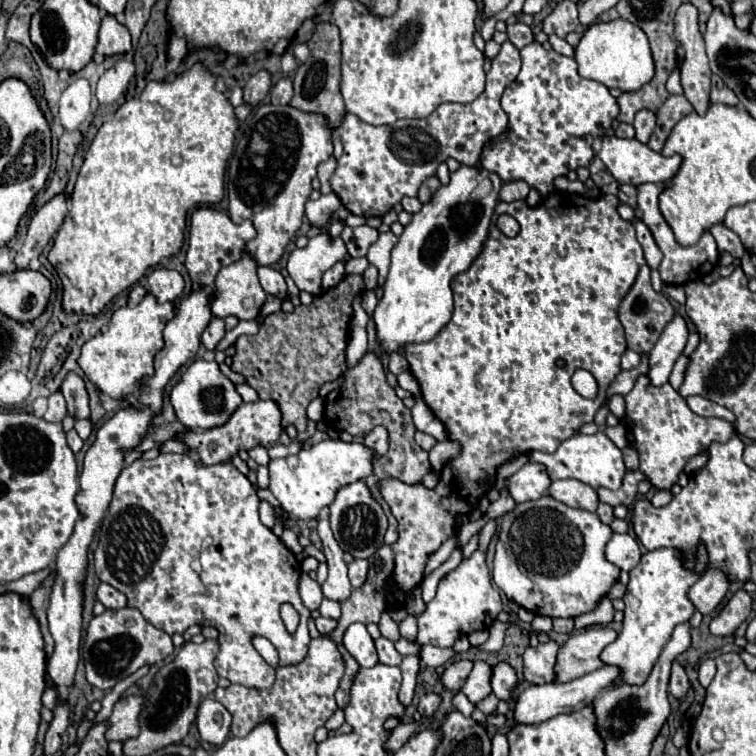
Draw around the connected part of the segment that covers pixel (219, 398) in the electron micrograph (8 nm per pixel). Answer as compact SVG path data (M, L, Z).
M195 360L191 366L187 366L187 370L181 374L181 380L171 388L169 398L177 420L193 430L207 430L225 424L231 412L235 412L235 408L239 408L243 402L235 392L235 384L219 370L215 360Z

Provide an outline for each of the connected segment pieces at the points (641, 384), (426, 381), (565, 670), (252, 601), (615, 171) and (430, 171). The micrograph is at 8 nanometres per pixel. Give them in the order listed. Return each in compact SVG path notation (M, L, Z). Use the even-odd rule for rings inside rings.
M639 376L633 390L625 396L627 402L627 426L633 432L633 446L639 452L641 472L647 476L655 490L671 490L677 476L683 472L687 460L715 442L727 442L735 434L735 426L721 418L703 418L689 410L685 398L677 394L669 384L659 388L649 386L645 376Z
M551 192L537 206L529 206L525 200L515 200L515 202L503 202L503 200L499 200L497 206L495 206L495 214L493 214L491 228L489 228L489 238L487 238L487 242L483 246L483 252L475 258L475 262L471 264L471 268L465 274L457 274L451 280L451 290L453 290L453 298L455 298L455 310L453 310L453 316L451 316L449 324L433 340L421 342L421 344L407 344L405 346L405 358L409 362L409 370L411 370L411 374L415 376L415 380L417 380L417 384L421 388L421 396L423 396L425 404L445 424L449 440L457 442L461 446L461 452L455 458L451 458L441 468L439 482L431 490L425 488L423 484L405 484L405 482L395 480L395 478L383 478L379 482L379 492L385 498L385 502L389 504L391 514L399 522L399 540L391 546L393 554L395 554L395 566L393 566L393 572L389 574L389 578L385 582L387 610L397 610L397 608L405 606L409 592L413 592L423 582L423 570L427 566L429 556L455 532L457 516L463 516L463 514L469 516L477 508L481 496L485 494L485 490L489 488L489 484L495 480L495 474L497 474L497 470L499 470L501 464L505 464L509 460L515 460L517 456L533 452L533 450L555 452L555 448L563 440L575 436L583 424L593 422L597 410L605 404L607 388L613 382L613 378L619 374L619 370L621 370L619 360L621 360L621 354L627 350L627 344L623 344L623 326L619 324L617 308L619 308L619 302L623 300L623 296L629 292L631 284L635 282L639 268L645 264L641 244L635 238L635 226L619 216L619 212L617 212L619 204L621 204L621 200L617 196L613 196L613 194L603 194L599 198L587 198L587 196L583 196L583 200L577 200L577 198L573 198L573 194L565 194L565 192ZM501 214L509 214L509 216L513 216L519 222L521 230L519 230L519 234L515 238L507 238L497 228L495 222L497 222L497 218ZM557 360L565 360L565 366L559 366ZM577 368L585 368L585 370L589 370L595 376L595 380L599 384L597 398L585 400L583 396L579 396L573 390L573 386L571 386L569 380L571 380L571 374Z
M587 628L587 630L581 630L581 632L575 632L569 636L569 640L565 644L561 644L559 648L559 654L557 654L557 662L555 662L555 684L563 684L563 682L569 682L569 680L575 680L579 676L585 676L597 668L603 666L603 662L599 660L599 654L601 650L611 644L613 640L617 638L617 632L611 630L611 628Z
M159 454L153 460L135 460L133 464L125 466L123 472L119 474L119 480L115 482L115 492L113 492L113 500L109 504L107 510L107 518L103 518L101 528L99 528L99 544L95 548L95 572L99 576L101 582L117 588L119 592L123 592L127 596L127 606L129 608L137 608L143 618L153 624L155 628L167 632L169 636L173 634L183 634L189 626L199 624L199 626L211 626L219 632L219 652L215 656L215 668L219 672L219 676L227 678L229 682L239 682L243 686L249 688L271 688L273 680L275 680L275 670L261 658L261 654L255 650L255 646L251 644L253 636L263 636L267 638L279 652L279 666L291 666L291 664L299 664L305 656L307 656L307 646L309 646L309 632L307 632L307 620L309 620L309 610L303 606L301 598L299 598L299 576L301 576L301 568L299 568L299 560L295 558L295 554L259 520L259 498L251 486L251 482L247 480L247 476L243 476L231 462L223 462L217 466L203 466L199 464L199 460L193 460L187 454ZM289 602L301 616L299 620L299 628L295 632L295 636L287 634L285 624L281 620L279 608L281 604Z
M605 136L601 140L601 150L597 152L597 156L603 160L605 168L613 174L613 178L619 184L645 184L645 182L667 182L671 180L681 164L681 156L661 156L659 152L653 152L647 144L641 144L639 140L625 140L625 138L617 138L617 136Z
M507 40L501 44L499 54L495 56L495 60L491 62L491 70L487 74L487 86L483 90L481 96L477 96L473 102L469 104L441 104L433 114L429 114L427 118L419 118L419 120L397 120L391 126L373 126L363 122L359 116L345 112L341 124L337 126L337 132L341 136L343 142L343 156L337 160L337 168L331 176L331 188L333 192L341 198L343 206L357 216L369 218L369 216L383 216L385 212L389 212L395 204L401 202L403 196L417 196L419 184L427 178L433 176L437 166L441 162L445 162L449 156L459 160L461 164L467 166L475 166L479 162L483 144L495 136L499 136L505 128L507 128L507 114L501 108L499 100L503 90L517 78L521 70L521 56L519 50Z

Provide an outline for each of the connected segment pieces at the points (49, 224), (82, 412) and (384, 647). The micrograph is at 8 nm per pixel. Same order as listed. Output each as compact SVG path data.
M61 192L53 196L47 204L43 204L31 218L27 226L27 236L23 246L15 254L17 268L29 268L31 258L39 258L43 248L49 244L49 240L55 236L55 232L61 228L65 216L67 216L67 194Z
M69 374L65 382L61 384L61 394L65 396L67 402L67 414L73 416L75 420L89 418L89 400L87 400L87 390L83 380L77 374Z
M377 638L375 640L375 648L377 648L377 654L379 654L379 662L381 664L387 664L387 666L399 666L403 656L395 650L393 642L387 640L387 638Z

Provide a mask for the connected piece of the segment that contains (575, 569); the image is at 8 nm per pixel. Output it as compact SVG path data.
M551 496L517 504L501 518L491 572L493 582L499 586L499 590L505 592L509 600L517 602L533 614L575 618L593 610L619 578L619 568L607 562L603 556L603 548L611 536L611 528L603 524L593 512L569 508Z

